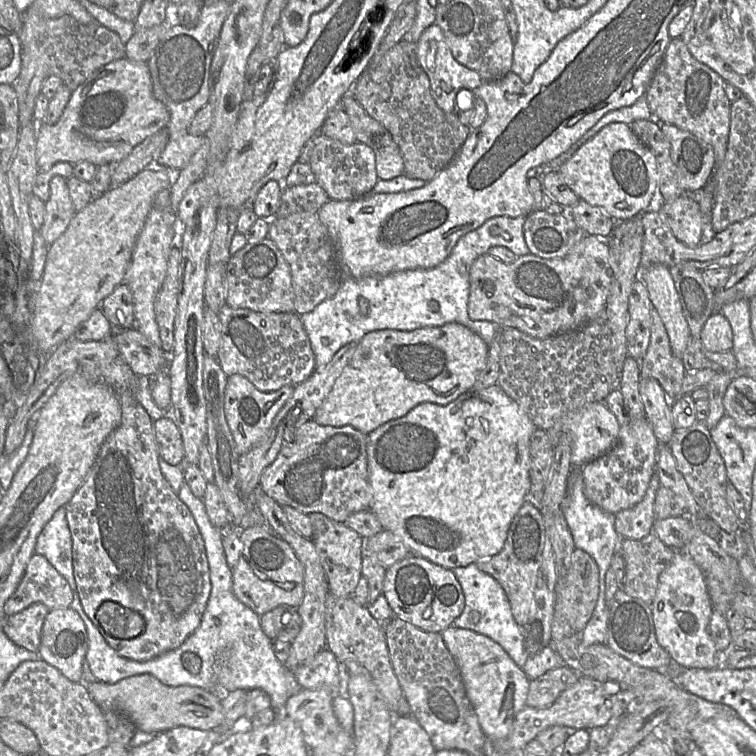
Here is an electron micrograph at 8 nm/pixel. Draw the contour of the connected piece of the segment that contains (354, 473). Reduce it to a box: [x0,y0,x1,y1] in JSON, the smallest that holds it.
[259,419,370,523]

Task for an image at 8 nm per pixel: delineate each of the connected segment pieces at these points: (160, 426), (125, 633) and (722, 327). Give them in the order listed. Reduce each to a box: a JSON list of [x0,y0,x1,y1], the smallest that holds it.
[[153,417,184,466],[97,601,145,639],[700,312,733,353]]

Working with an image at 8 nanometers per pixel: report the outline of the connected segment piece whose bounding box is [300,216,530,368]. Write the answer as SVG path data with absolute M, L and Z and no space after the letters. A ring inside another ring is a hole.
M496 216L488 219L479 228L463 235L450 255L430 269L407 270L363 279L343 278L334 296L300 315L315 356L316 368L327 365L344 345L359 342L369 332L383 329L412 331L454 322L472 330L489 346L497 335L496 325L486 320L472 320L468 315L470 269L479 256L494 246L506 247L517 257L530 254L523 233L526 218ZM360 298L364 298L369 305L366 316L360 313Z

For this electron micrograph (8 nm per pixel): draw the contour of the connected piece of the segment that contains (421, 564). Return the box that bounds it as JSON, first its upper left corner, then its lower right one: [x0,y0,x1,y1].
[383,555,465,633]

